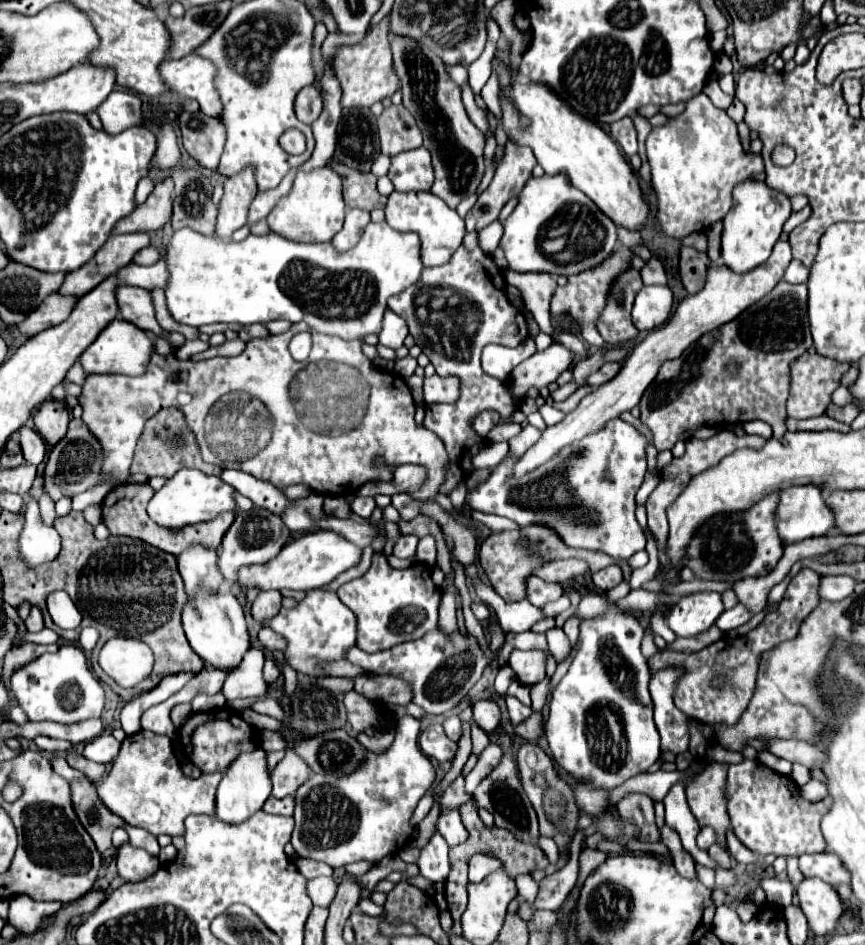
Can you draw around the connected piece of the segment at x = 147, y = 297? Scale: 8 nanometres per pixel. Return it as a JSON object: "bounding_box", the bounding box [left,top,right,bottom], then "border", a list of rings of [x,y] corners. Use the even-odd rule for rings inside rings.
{"bounding_box":[117,285,167,337],"border":[[[121,285],[117,289],[117,305],[119,305],[119,315],[125,321],[137,325],[143,331],[151,331],[157,337],[167,337],[167,333],[161,329],[161,325],[155,319],[153,299],[147,289]]]}

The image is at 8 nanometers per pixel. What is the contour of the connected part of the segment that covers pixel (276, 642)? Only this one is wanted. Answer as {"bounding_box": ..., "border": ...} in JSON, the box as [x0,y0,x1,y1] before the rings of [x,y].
{"bounding_box":[259,627,285,651],"border":[[[263,627],[261,631],[259,631],[259,641],[261,641],[261,645],[267,649],[267,651],[273,651],[273,649],[281,649],[283,651],[283,645],[285,645],[285,641],[283,641],[283,637],[279,637],[273,629],[269,629],[269,627]]]}

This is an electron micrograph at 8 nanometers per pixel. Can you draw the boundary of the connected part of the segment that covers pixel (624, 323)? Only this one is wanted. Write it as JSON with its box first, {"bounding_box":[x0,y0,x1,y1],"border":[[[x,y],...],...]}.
{"bounding_box":[597,269,643,345],"border":[[[637,269],[623,271],[611,283],[605,307],[597,319],[597,329],[605,339],[605,343],[609,345],[627,343],[639,335],[637,327],[631,321],[631,307],[641,287],[643,283]]]}

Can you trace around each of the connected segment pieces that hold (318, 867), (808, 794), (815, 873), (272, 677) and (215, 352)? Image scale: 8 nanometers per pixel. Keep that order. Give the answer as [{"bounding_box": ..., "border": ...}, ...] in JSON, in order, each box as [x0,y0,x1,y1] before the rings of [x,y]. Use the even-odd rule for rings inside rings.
[{"bounding_box":[295,857,335,879],"border":[[[301,857],[295,859],[295,865],[297,865],[297,869],[301,871],[301,875],[305,875],[307,879],[313,879],[313,877],[319,877],[319,875],[331,877],[331,875],[335,873],[329,865],[323,865],[323,863],[319,863],[319,861],[303,861]]]},{"bounding_box":[801,781,827,801],"border":[[[809,781],[807,785],[801,787],[801,797],[805,797],[805,801],[819,801],[827,797],[827,787],[821,781]]]},{"bounding_box":[799,851,849,885],"border":[[[831,851],[815,853],[815,855],[801,855],[799,857],[799,871],[805,877],[819,877],[829,885],[839,885],[839,883],[849,883],[849,873],[839,865],[839,857]]]},{"bounding_box":[263,653,281,685],"border":[[[267,653],[267,657],[265,657],[263,675],[265,675],[265,681],[267,681],[267,685],[273,685],[273,683],[279,679],[279,675],[281,675],[281,671],[279,671],[279,667],[277,667],[275,659],[271,657],[271,653]]]},{"bounding_box":[192,338,246,361],"border":[[[239,338],[226,340],[223,344],[217,347],[209,347],[206,351],[196,354],[192,360],[199,361],[210,359],[216,356],[233,357],[241,354],[246,347],[246,343]]]}]

